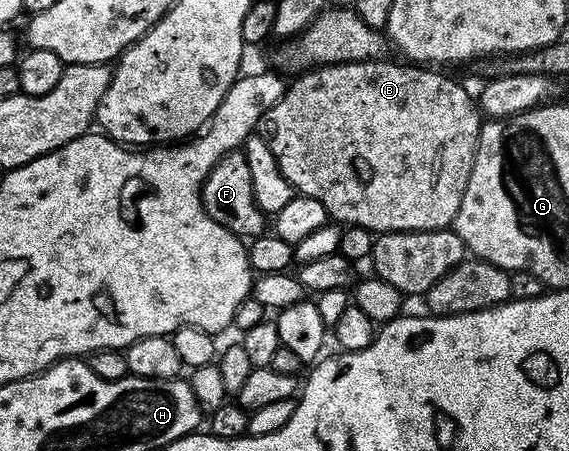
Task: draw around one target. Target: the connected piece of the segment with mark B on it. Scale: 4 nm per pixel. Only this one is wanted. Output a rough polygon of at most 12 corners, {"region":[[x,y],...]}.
{"region":[[434,67],[295,76],[260,129],[377,235],[449,229],[484,124]]}

